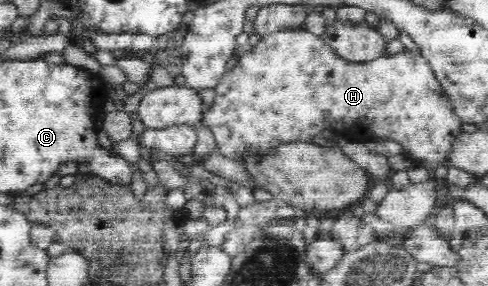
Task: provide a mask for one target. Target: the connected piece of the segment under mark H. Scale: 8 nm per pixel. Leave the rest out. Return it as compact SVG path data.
M301 25L282 28L282 30L273 32L268 36L261 37L258 44L241 50L237 64L231 70L226 71L226 74L224 74L222 80L218 83L218 86L215 86L215 101L211 109L205 114L202 123L213 132L219 151L224 156L238 161L238 163L242 165L244 165L248 157L252 155L268 155L278 146L293 144L294 142L312 141L317 134L320 134L320 131L328 130L329 128L338 136L344 134L346 138L348 138L348 132L354 134L354 140L358 143L380 139L395 141L402 145L406 156L411 157L415 163L431 166L436 163L446 163L453 151L454 144L456 144L458 138L462 136L462 124L464 122L456 116L450 98L448 98L448 95L444 92L438 79L436 79L429 62L419 51L405 50L396 54L386 53L382 56L378 56L378 58L354 62L353 60L346 60L338 56L338 53L322 36L312 34L312 32L305 29L304 25Z

